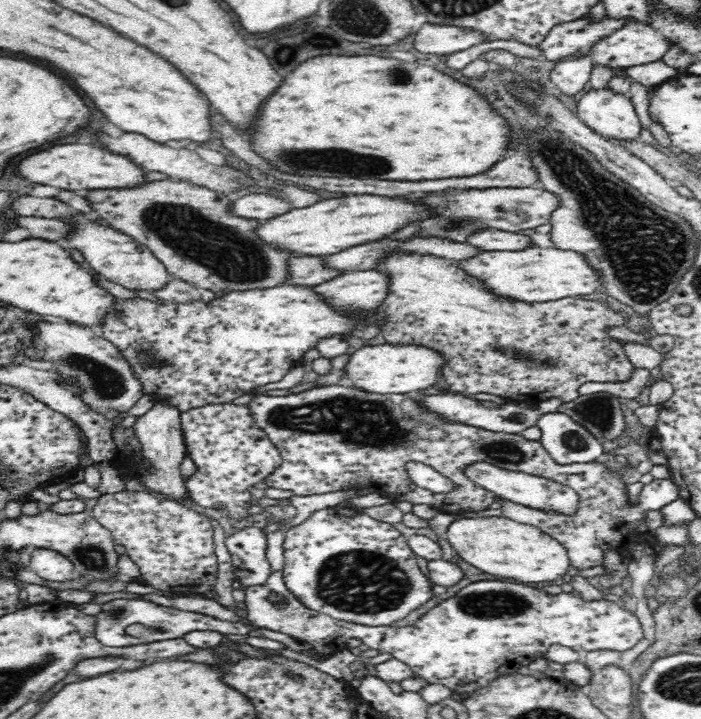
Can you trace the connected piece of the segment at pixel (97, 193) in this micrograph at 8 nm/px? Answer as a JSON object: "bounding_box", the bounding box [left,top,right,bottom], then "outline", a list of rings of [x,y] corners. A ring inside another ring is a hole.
{"bounding_box":[85,178,294,292],"outline":[[[168,178],[132,188],[94,188],[87,192],[85,198],[99,218],[148,247],[171,275],[198,288],[234,292],[270,288],[288,280],[286,264],[294,254],[262,243],[254,233],[257,220],[230,215],[229,196]]]}

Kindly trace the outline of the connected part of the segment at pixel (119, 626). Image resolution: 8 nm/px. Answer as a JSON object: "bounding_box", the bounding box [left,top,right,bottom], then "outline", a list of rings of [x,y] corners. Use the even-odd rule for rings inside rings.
{"bounding_box":[92,596,252,647],"outline":[[[125,596],[114,598],[110,602],[98,602],[98,606],[100,606],[100,612],[92,616],[94,619],[94,636],[107,647],[129,647],[130,645],[182,638],[184,634],[194,632],[194,630],[215,630],[222,634],[248,634],[252,629],[252,625],[222,621],[206,614],[184,612],[176,608],[159,606],[142,599],[126,598]],[[132,624],[146,626],[150,630],[150,634],[142,634],[140,638],[127,634],[126,628]]]}

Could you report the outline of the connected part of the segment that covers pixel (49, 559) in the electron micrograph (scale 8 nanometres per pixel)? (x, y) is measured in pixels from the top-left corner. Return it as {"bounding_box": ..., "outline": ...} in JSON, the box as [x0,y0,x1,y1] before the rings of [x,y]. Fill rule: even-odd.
{"bounding_box":[28,549,75,581],"outline":[[[34,549],[28,567],[44,581],[72,580],[75,568],[72,561],[63,554],[50,549]]]}

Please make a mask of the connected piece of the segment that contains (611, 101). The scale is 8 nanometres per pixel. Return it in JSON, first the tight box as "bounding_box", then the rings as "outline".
{"bounding_box":[576,89,642,145],"outline":[[[591,89],[576,105],[576,115],[587,127],[618,145],[636,139],[642,130],[629,95]]]}

